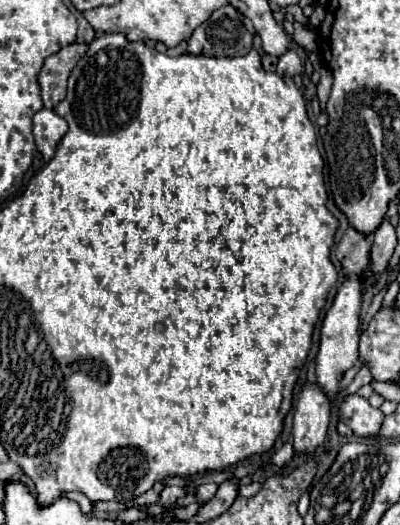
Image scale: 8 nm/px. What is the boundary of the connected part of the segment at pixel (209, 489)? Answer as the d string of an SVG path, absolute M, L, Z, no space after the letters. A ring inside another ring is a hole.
M204 483L196 489L196 501L206 503L216 495L216 491L218 491L218 483Z

